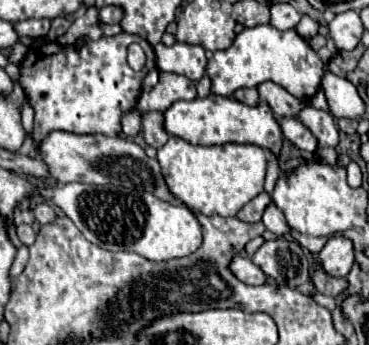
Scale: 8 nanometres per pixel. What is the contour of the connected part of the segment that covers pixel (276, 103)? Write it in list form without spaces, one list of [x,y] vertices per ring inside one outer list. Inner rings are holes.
[[[263,82],[257,86],[257,90],[259,90],[261,102],[267,102],[275,112],[275,116],[279,118],[293,118],[295,112],[303,108],[303,102],[299,98],[291,96],[285,88],[281,88],[275,82]]]

